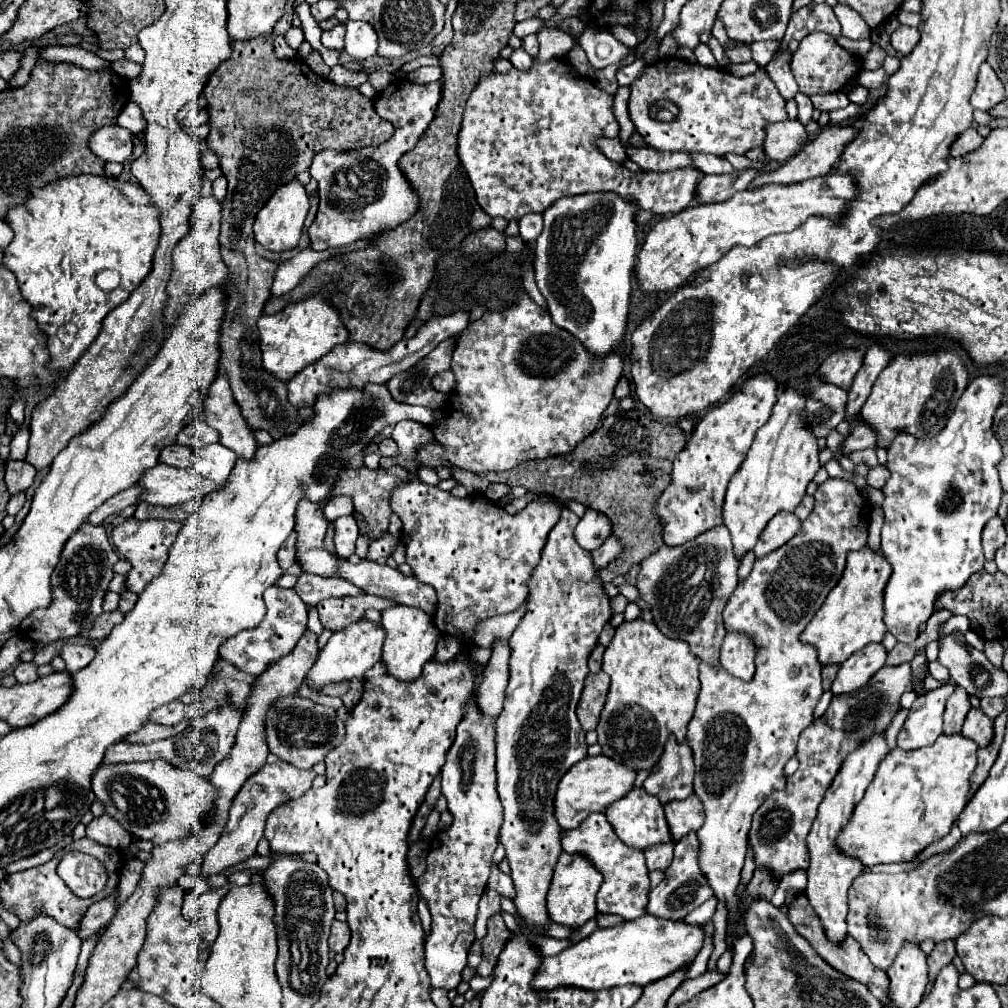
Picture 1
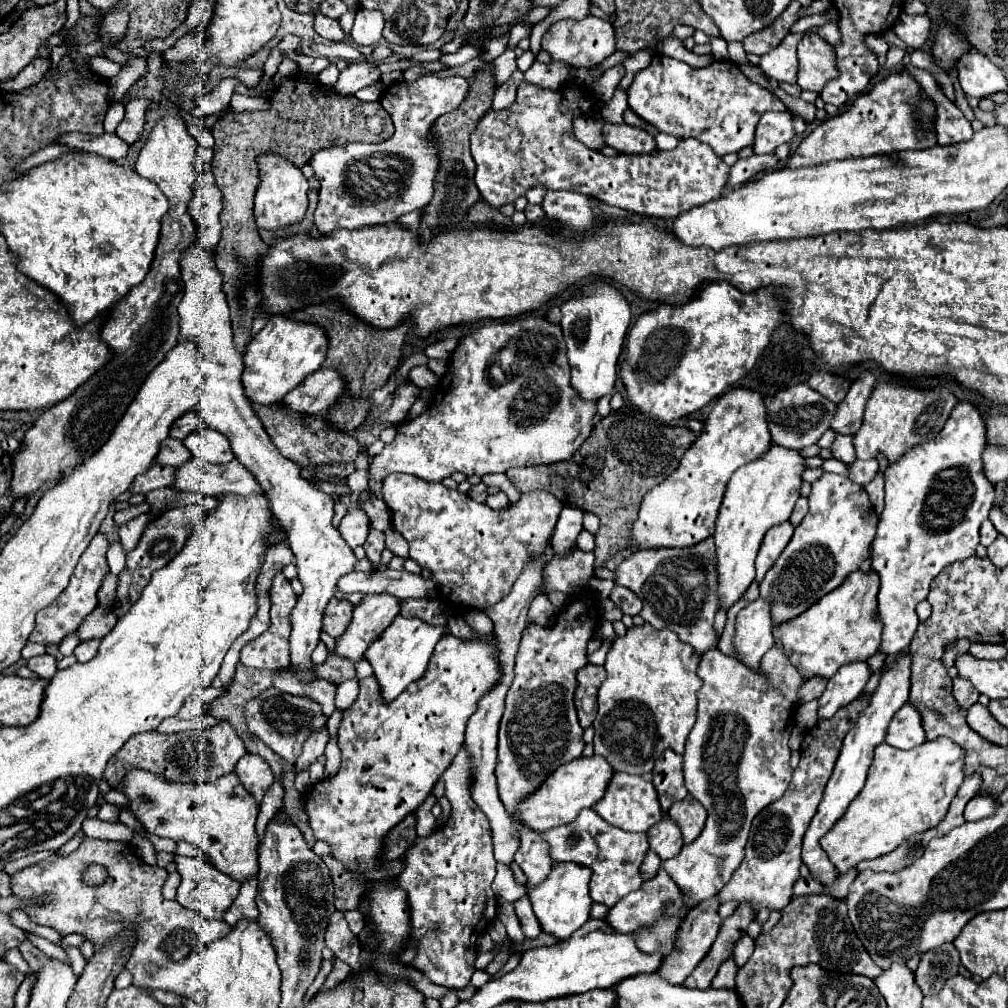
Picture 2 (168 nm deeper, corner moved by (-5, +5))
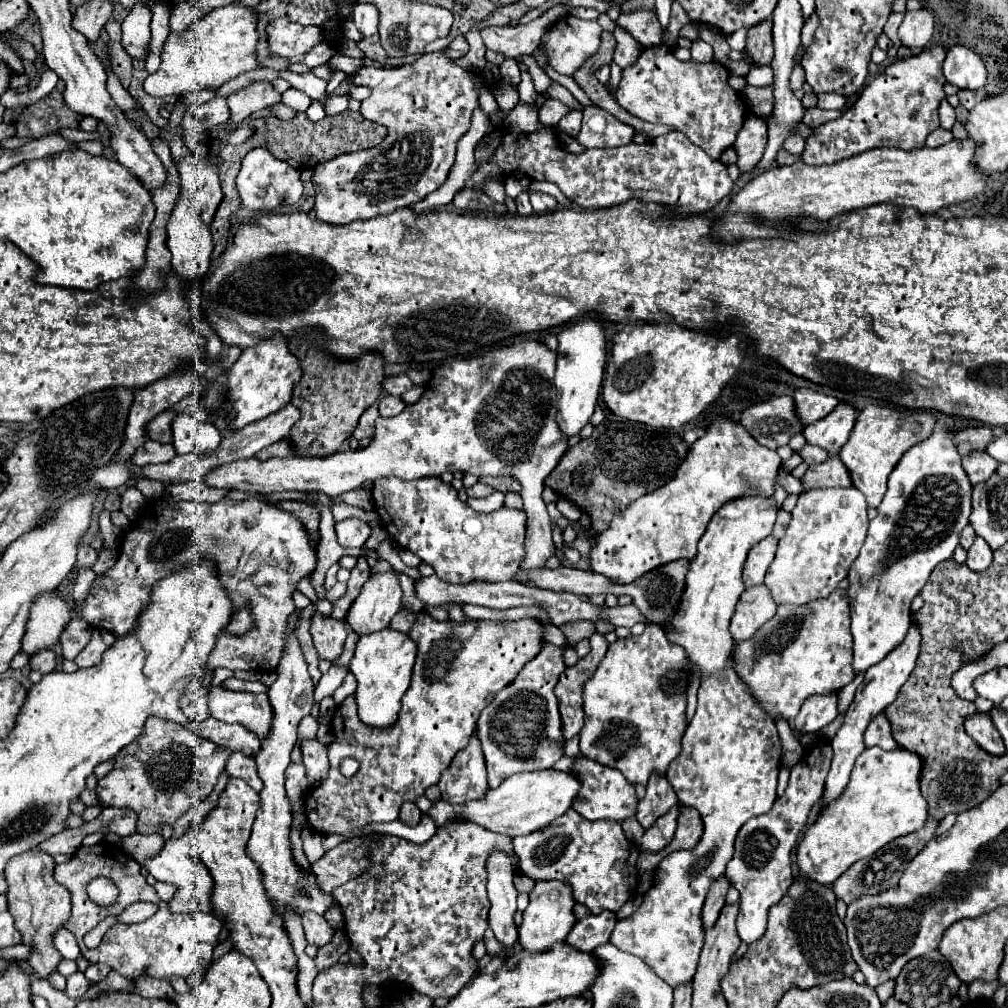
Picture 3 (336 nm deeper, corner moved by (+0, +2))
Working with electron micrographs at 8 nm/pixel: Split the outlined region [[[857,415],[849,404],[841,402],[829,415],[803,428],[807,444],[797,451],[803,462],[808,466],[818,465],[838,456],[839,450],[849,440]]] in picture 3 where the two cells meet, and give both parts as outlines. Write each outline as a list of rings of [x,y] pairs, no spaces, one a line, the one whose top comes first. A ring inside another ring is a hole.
[[[845,402],[837,404],[829,415],[803,428],[806,443],[825,450],[829,458],[838,456],[839,450],[849,440],[857,415],[858,413],[849,404]]]
[[[806,444],[797,451],[801,458],[803,458],[803,462],[808,465],[818,465],[819,463],[823,463],[823,461],[827,461],[829,456],[825,450],[817,448],[815,445]]]

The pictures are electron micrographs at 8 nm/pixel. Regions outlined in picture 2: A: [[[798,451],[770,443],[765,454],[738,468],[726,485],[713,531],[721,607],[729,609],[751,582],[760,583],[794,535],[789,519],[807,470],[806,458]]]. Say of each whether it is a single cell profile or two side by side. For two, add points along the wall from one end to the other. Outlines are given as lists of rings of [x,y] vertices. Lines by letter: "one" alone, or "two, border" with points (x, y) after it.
A: two, border (788, 520), (786, 519), (772, 526), (764, 534), (754, 560), (755, 579)

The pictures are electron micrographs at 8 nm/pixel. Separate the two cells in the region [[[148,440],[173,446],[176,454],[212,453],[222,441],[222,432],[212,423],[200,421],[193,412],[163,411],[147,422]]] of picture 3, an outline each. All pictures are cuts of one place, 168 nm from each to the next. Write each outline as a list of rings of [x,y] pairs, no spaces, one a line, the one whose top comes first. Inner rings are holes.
[[[175,410],[163,411],[147,422],[145,434],[148,440],[170,444],[172,440],[172,421],[178,416]]]
[[[178,412],[172,421],[172,440],[170,445],[176,454],[212,453],[222,441],[222,432],[212,423],[200,421],[193,412]]]

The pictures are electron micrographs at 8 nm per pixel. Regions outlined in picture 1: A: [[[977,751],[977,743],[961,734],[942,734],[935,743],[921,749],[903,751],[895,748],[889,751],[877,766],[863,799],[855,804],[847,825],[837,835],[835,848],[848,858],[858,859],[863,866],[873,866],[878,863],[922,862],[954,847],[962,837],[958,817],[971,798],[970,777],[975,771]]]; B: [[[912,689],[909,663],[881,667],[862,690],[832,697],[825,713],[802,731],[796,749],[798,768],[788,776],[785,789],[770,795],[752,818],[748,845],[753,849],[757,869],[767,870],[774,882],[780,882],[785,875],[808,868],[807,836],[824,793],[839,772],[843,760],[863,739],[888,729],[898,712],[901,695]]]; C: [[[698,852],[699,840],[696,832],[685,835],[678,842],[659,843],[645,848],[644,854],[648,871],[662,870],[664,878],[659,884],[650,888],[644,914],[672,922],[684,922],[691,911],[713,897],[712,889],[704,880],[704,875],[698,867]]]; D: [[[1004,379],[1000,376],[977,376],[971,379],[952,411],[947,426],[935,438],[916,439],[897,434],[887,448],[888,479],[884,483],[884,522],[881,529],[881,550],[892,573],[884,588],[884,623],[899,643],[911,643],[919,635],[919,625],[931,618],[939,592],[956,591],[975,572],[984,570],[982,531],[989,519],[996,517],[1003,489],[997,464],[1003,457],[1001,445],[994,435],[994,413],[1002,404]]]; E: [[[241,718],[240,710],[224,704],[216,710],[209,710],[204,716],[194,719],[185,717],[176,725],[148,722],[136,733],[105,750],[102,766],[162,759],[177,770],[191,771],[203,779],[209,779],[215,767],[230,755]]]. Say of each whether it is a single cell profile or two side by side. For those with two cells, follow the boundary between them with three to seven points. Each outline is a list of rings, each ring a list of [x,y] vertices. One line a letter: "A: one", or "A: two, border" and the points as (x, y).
A: two, border (957, 820), (950, 826), (949, 832), (925, 846), (912, 860)
B: one
C: two, border (674, 842), (673, 858), (665, 871)
D: one
E: two, border (193, 719), (183, 730), (168, 738), (152, 740), (146, 743), (124, 740)

